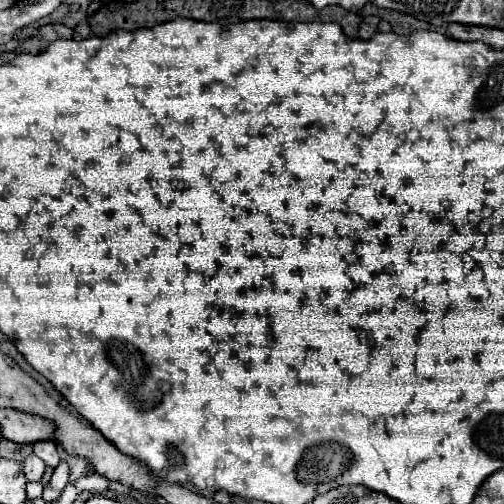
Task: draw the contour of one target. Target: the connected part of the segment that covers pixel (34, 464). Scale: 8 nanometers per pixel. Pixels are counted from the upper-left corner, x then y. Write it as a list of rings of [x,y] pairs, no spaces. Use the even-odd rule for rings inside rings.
[[[29,455],[23,461],[23,475],[27,477],[27,481],[39,481],[43,471],[45,471],[45,463],[37,455]]]

